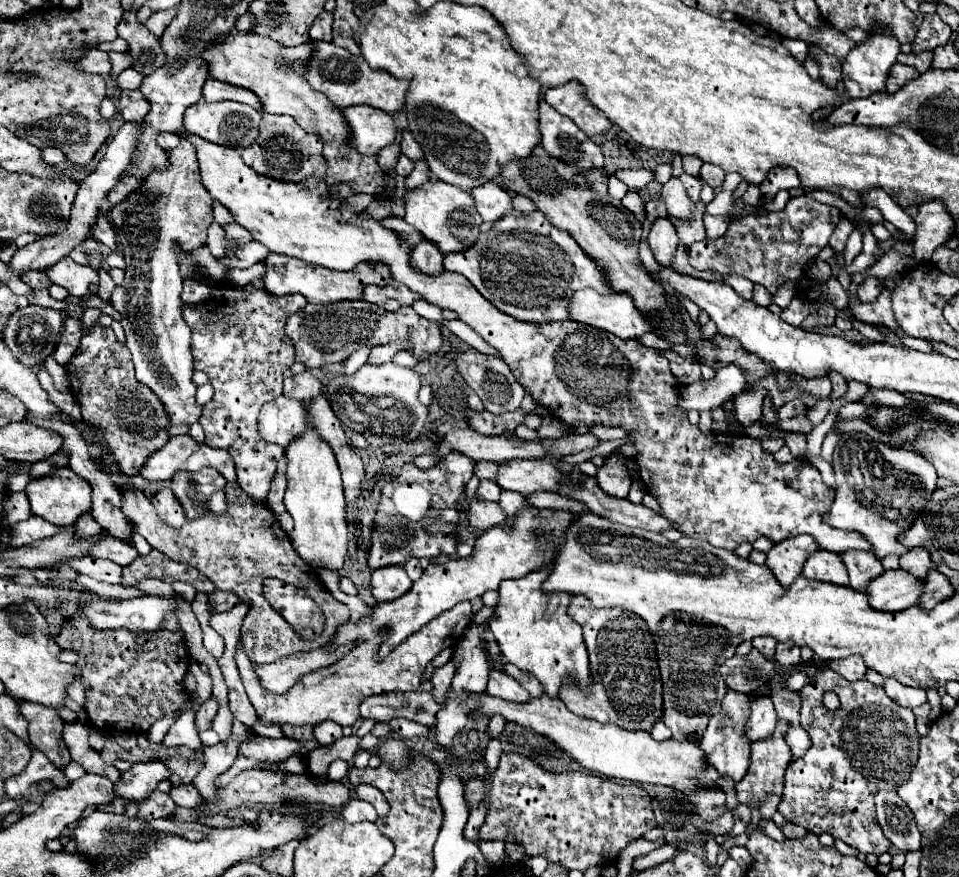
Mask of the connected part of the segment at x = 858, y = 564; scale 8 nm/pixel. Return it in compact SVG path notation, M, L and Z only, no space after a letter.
M847 550L841 552L841 560L847 566L849 572L849 580L851 580L851 588L865 592L867 584L871 580L875 580L877 576L881 576L883 566L881 562L875 558L873 552L863 552L863 550Z

